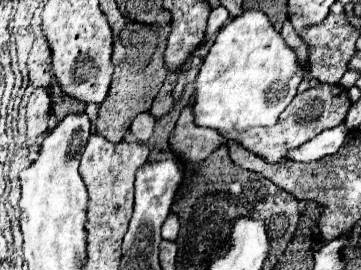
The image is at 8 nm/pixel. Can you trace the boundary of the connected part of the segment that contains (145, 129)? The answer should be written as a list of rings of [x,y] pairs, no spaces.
[[[144,112],[144,114],[138,114],[134,120],[132,120],[132,126],[130,126],[130,132],[134,134],[134,138],[138,142],[146,142],[152,132],[154,132],[154,122],[156,118],[150,114],[150,112]]]

